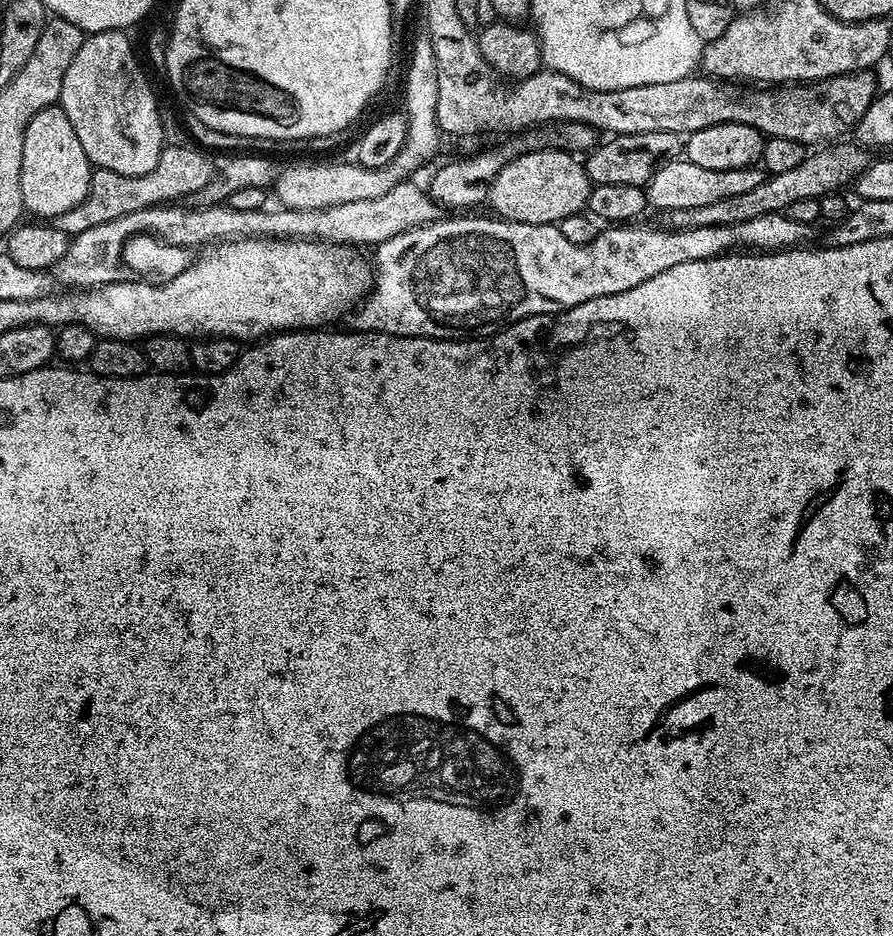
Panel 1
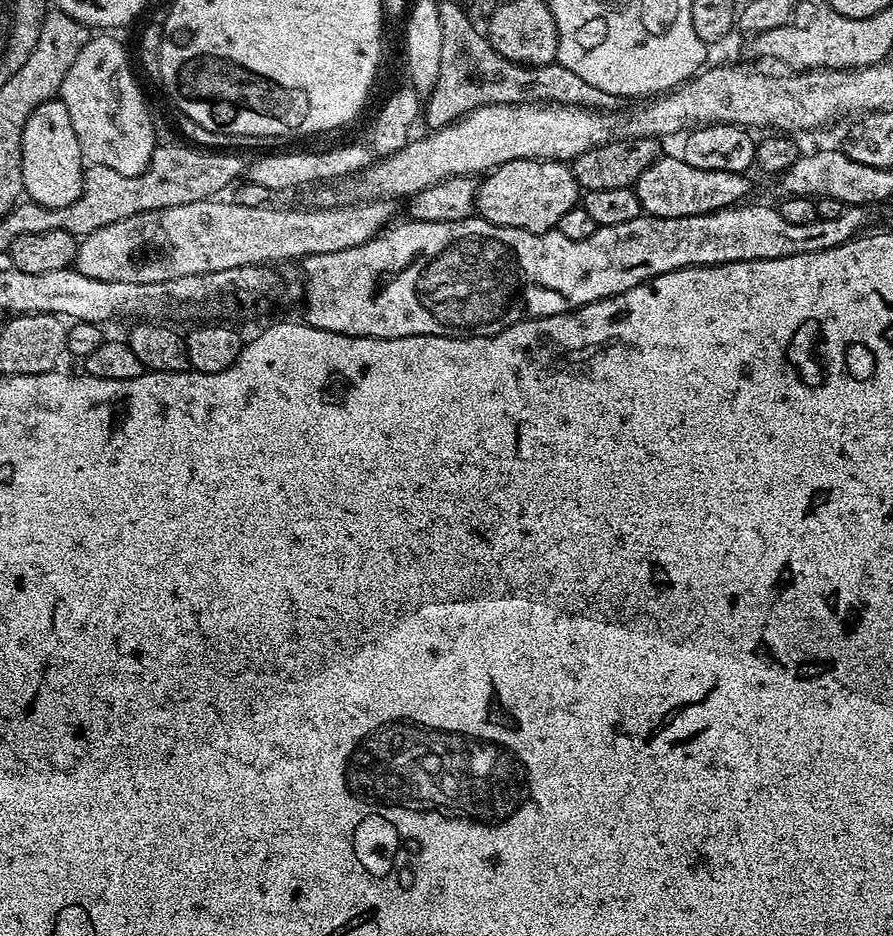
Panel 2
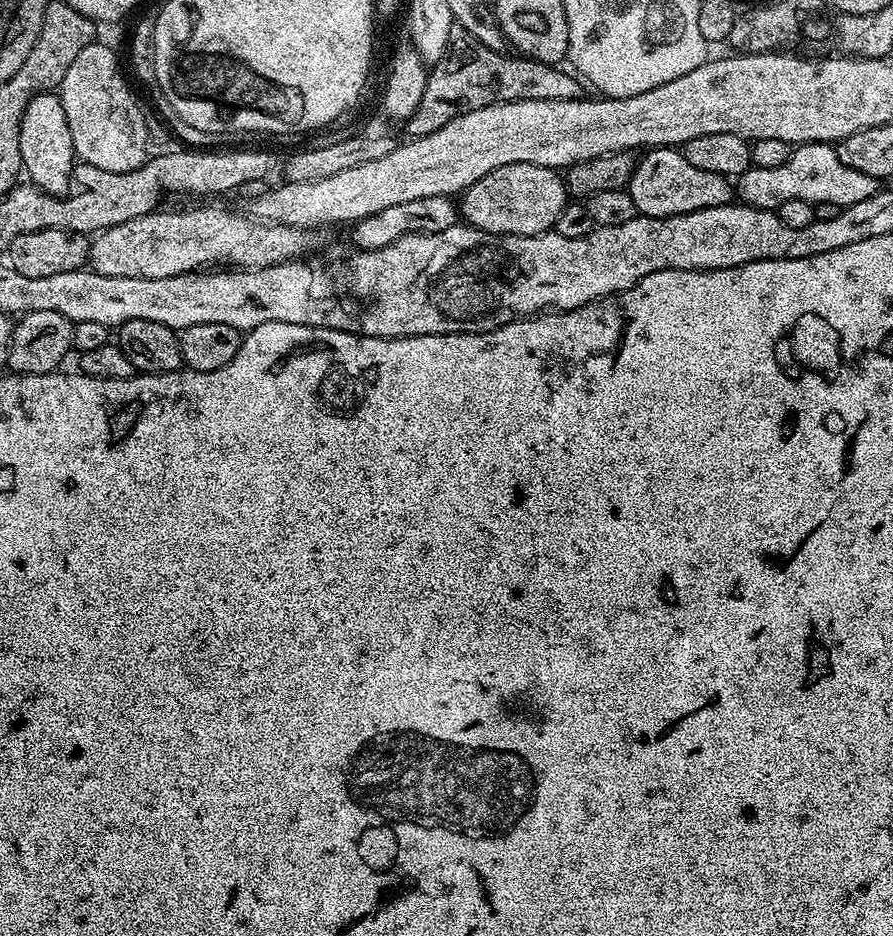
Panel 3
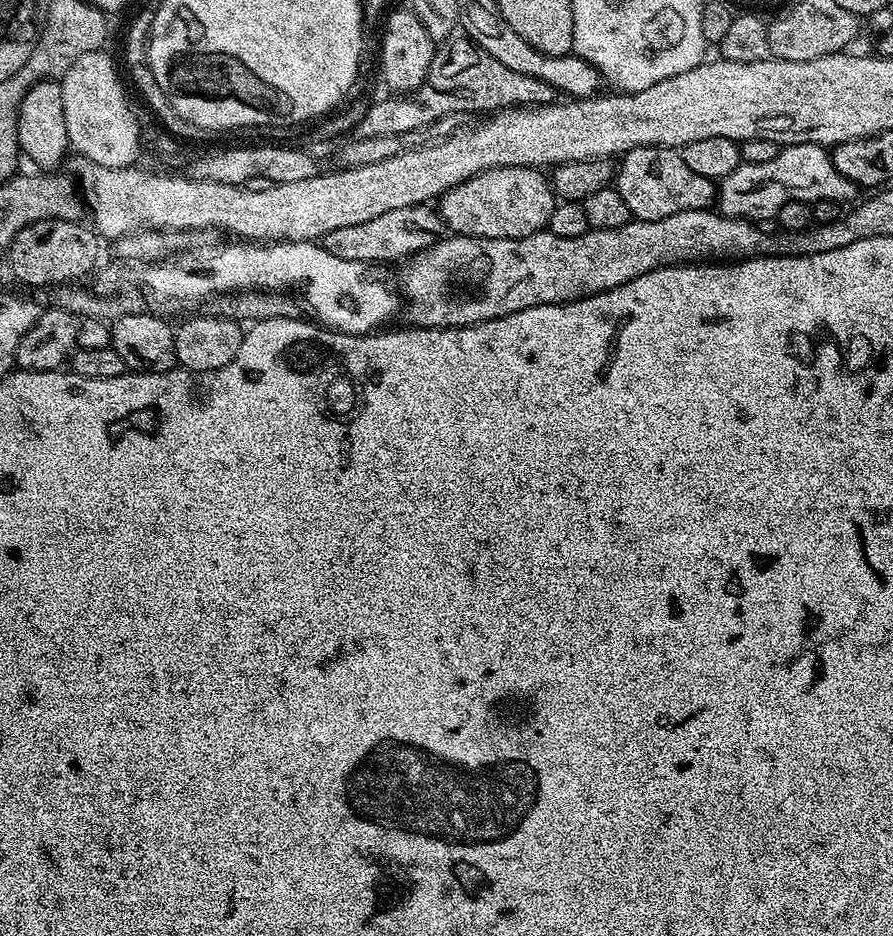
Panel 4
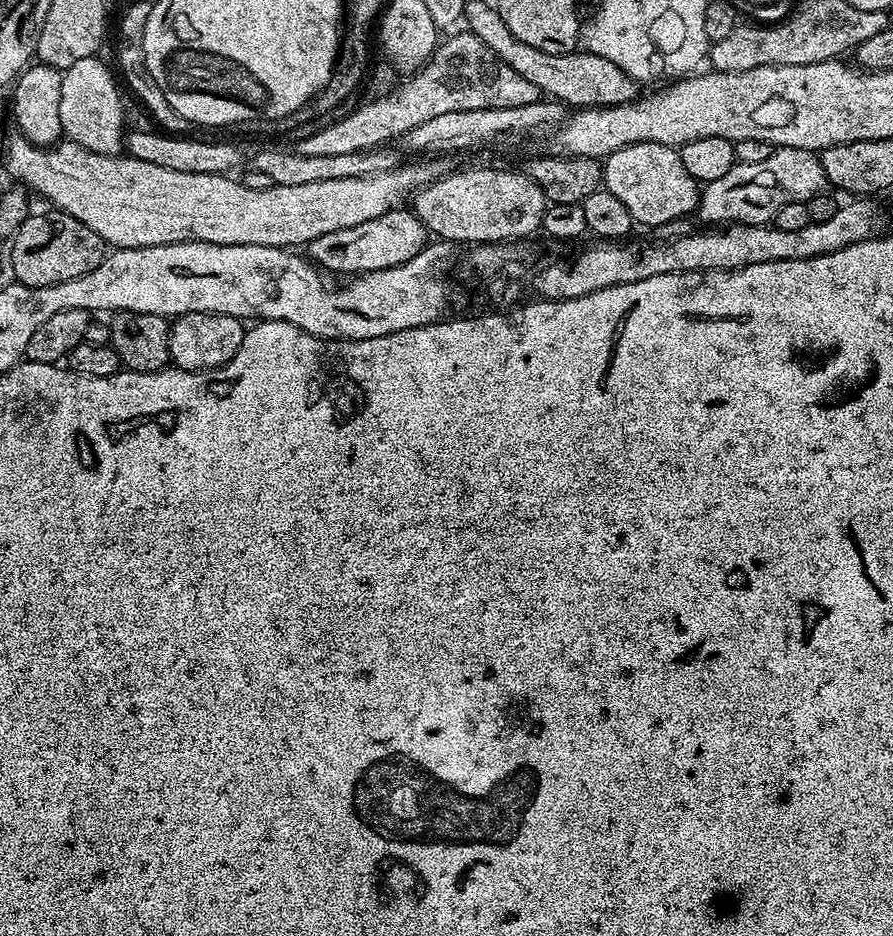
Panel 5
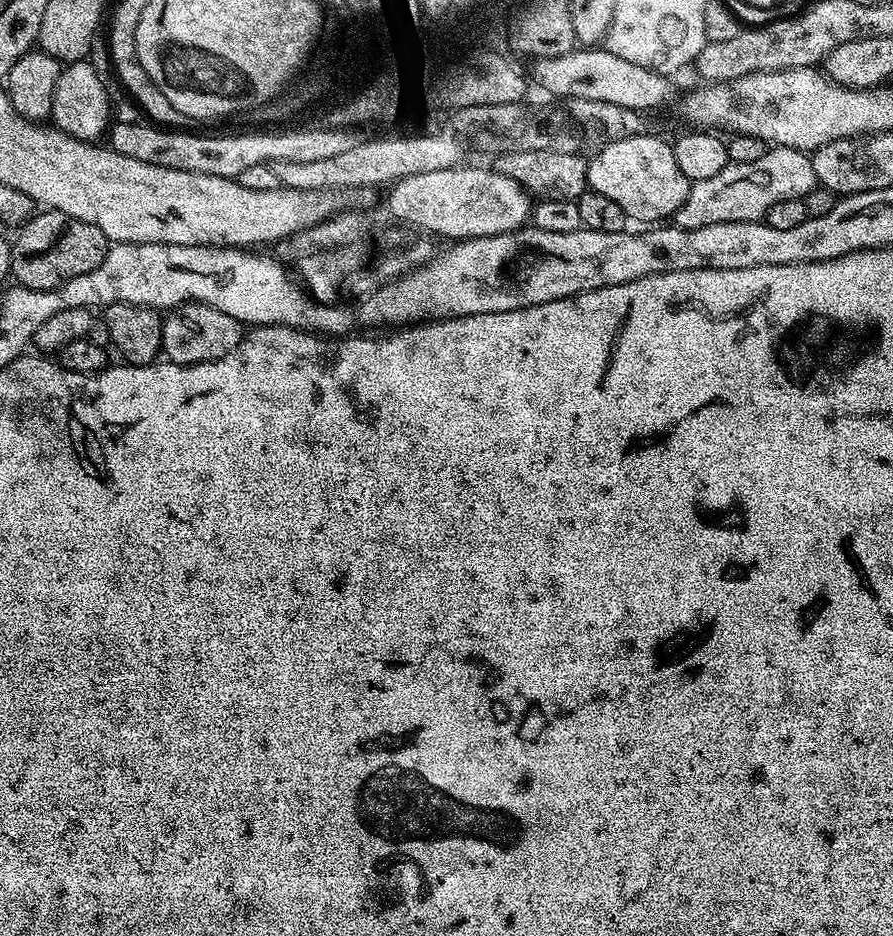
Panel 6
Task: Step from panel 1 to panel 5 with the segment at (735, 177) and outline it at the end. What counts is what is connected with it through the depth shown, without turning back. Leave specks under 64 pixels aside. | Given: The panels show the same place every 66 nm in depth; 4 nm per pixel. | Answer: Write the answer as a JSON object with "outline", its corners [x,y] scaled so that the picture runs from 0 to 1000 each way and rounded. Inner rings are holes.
{"outline":[[[719,152],[688,160],[688,165],[675,168],[674,197],[701,219],[713,240],[722,239],[726,244],[753,239],[774,226],[776,230],[784,220],[785,198],[773,190],[760,161],[750,154]]]}

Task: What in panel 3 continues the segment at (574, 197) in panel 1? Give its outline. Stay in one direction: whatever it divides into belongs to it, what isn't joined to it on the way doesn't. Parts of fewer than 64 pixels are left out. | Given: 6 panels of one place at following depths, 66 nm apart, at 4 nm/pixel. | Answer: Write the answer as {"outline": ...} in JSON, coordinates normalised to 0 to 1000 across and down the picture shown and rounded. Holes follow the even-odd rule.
{"outline":[[[572,175],[549,182],[544,190],[535,190],[535,194],[520,202],[513,221],[518,238],[535,246],[568,252],[601,252],[622,245],[625,229],[629,229],[637,214],[633,189],[624,181]]]}

